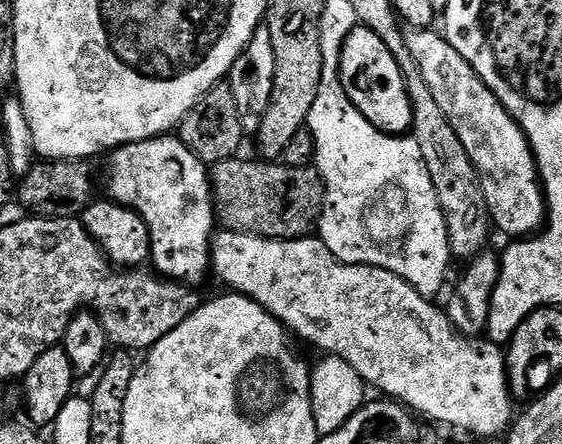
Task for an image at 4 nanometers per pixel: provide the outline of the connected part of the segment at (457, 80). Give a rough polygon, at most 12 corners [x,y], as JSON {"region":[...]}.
{"region":[[438,30],[406,45],[509,238],[546,223],[522,127]]}

